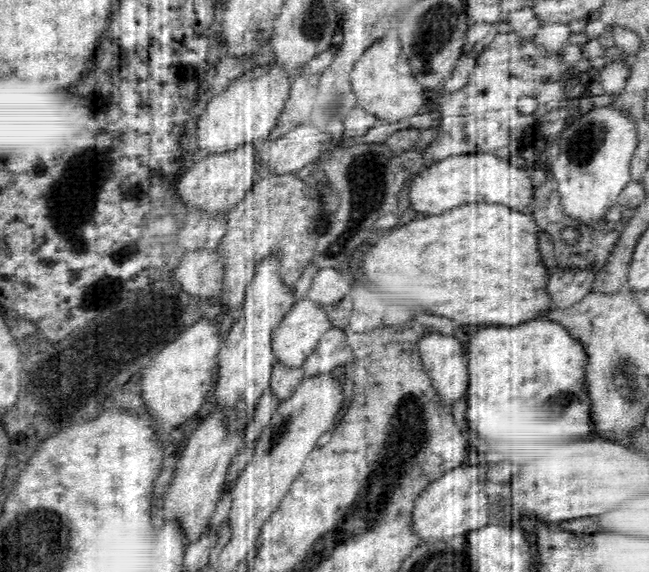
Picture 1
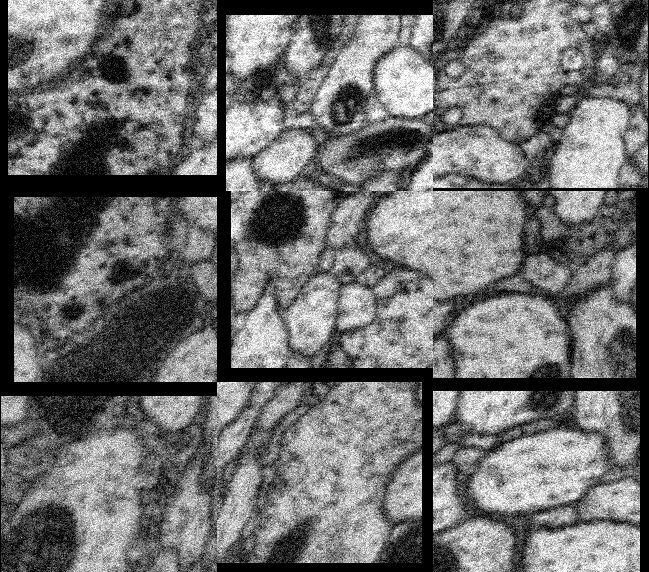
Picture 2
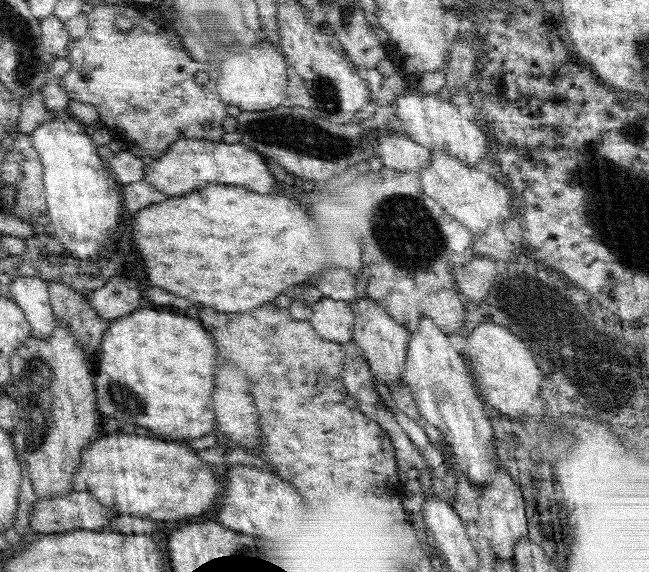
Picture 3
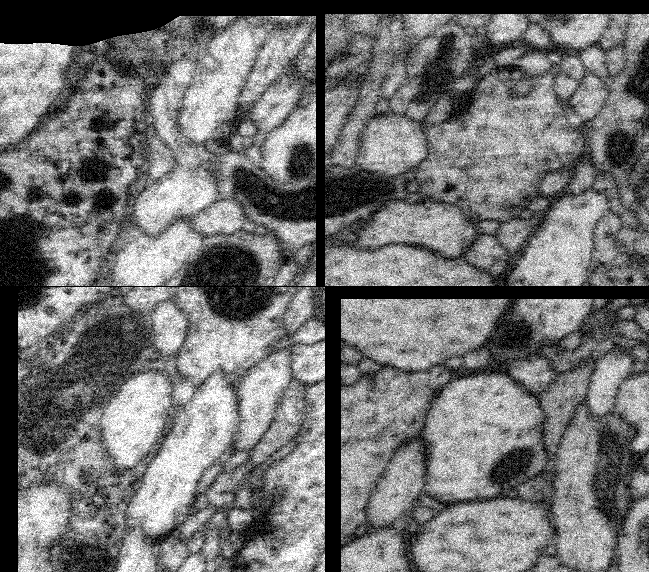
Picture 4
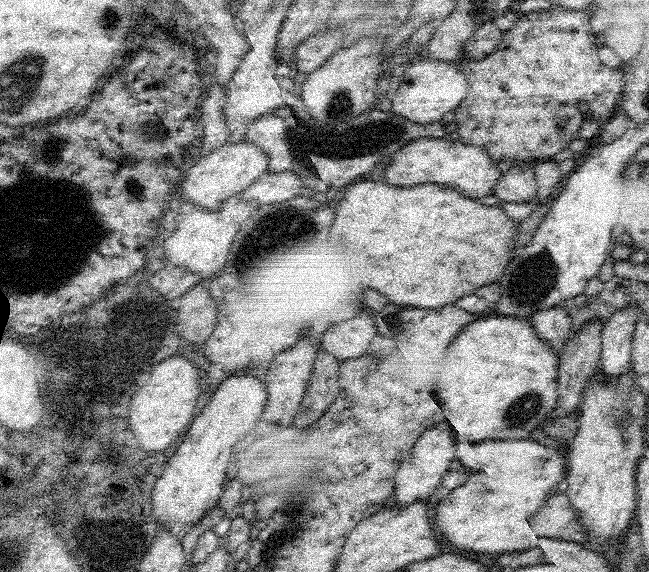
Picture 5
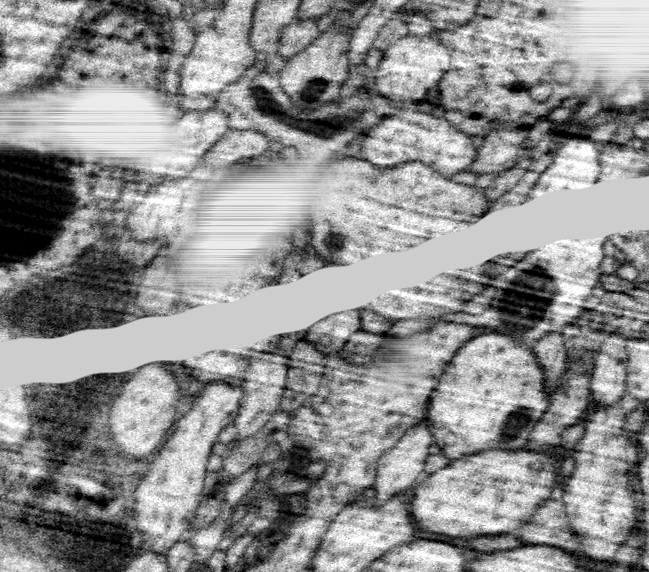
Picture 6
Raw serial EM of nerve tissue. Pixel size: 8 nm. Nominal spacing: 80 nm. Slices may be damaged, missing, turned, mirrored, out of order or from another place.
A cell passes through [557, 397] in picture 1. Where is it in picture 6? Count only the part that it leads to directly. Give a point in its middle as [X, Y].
[490, 398]

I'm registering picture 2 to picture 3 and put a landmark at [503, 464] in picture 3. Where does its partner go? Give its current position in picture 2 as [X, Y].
[178, 487]

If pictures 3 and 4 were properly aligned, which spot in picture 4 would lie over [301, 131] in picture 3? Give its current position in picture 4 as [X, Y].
[338, 189]

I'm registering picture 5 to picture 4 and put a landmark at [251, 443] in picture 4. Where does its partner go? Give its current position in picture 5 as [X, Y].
[285, 421]

